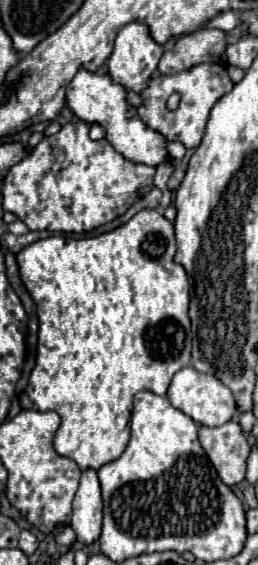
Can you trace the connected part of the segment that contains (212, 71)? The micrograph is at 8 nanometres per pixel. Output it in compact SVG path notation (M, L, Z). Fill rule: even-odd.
M200 63L192 69L176 73L176 75L154 75L148 81L146 89L140 93L142 105L136 109L136 113L144 121L146 127L162 133L162 137L166 141L180 141L186 149L198 147L202 141L202 135L204 135L204 127L208 121L210 109L232 87L234 87L234 83L230 81L226 67L218 65L218 63ZM172 93L182 95L180 107L176 111L166 109L166 101Z

